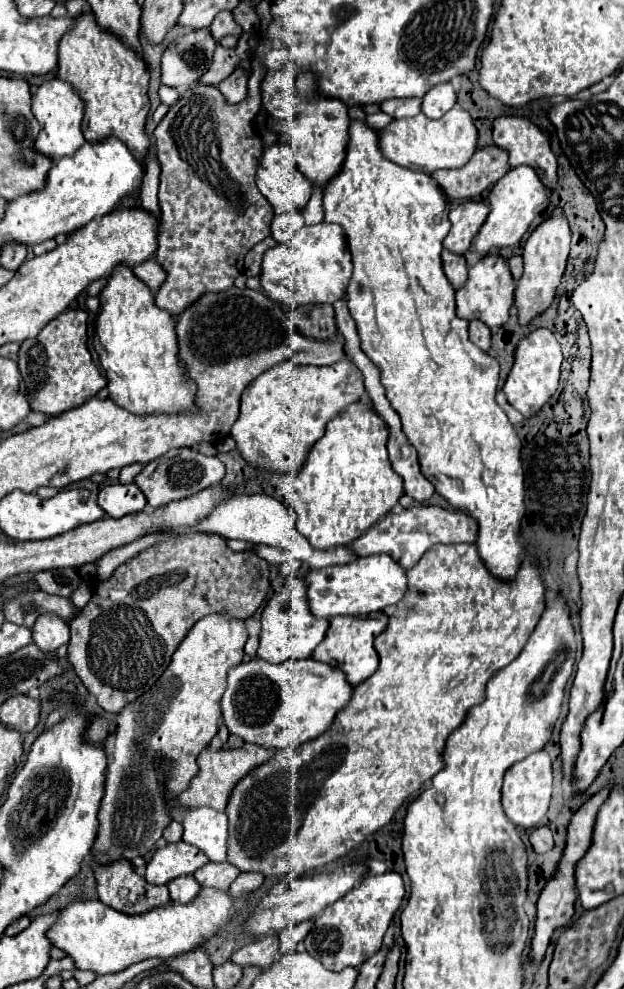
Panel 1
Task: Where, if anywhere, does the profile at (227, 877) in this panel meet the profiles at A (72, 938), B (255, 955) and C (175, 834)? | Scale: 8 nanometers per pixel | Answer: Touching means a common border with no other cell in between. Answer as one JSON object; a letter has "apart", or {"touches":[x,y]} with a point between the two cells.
{"A":{"touches":[214,889]},"B":"apart","C":"apart"}

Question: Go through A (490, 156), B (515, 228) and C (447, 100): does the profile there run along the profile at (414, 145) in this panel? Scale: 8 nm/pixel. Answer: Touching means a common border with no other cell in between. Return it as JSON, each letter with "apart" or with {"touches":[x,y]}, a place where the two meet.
{"A":{"touches":[456,167]},"B":"apart","C":{"touches":[436,118]}}

